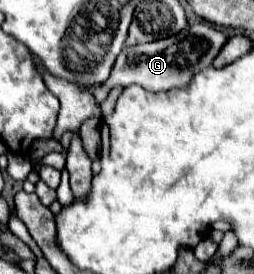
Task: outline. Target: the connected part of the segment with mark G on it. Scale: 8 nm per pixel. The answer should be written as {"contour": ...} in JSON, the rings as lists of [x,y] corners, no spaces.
{"contour":[[[196,22],[194,26],[188,26],[186,30],[182,30],[180,34],[168,36],[164,40],[156,40],[150,44],[138,44],[138,46],[126,46],[120,52],[110,78],[100,86],[90,88],[90,92],[96,96],[98,102],[102,102],[106,98],[108,90],[116,84],[124,84],[124,86],[140,84],[142,88],[152,90],[152,92],[182,88],[190,82],[190,78],[196,72],[200,72],[212,64],[212,60],[218,56],[218,52],[226,44],[226,40],[228,40],[228,34],[224,30],[220,30],[212,24]]]}

